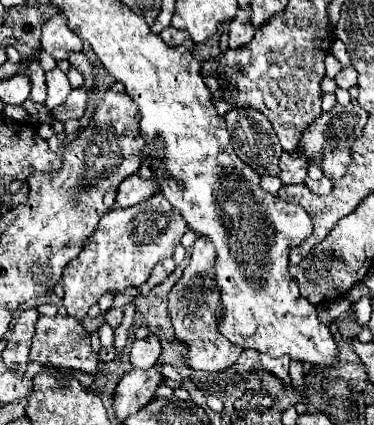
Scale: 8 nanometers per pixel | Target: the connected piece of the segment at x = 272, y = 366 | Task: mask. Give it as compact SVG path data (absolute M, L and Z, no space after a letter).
M260 355L260 361L262 361L262 367L270 373L274 373L276 377L282 379L284 385L288 385L290 377L288 377L288 363L290 363L290 357L268 357L268 355Z

